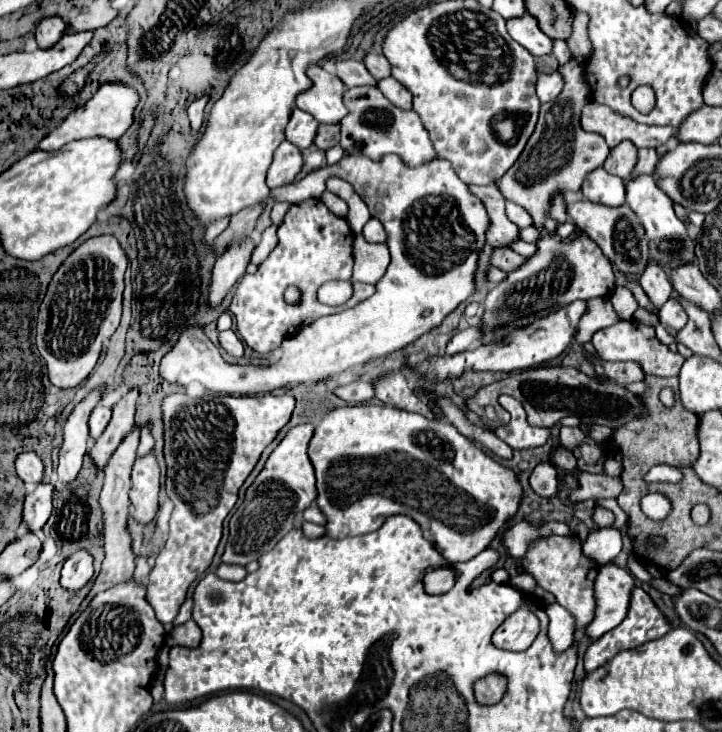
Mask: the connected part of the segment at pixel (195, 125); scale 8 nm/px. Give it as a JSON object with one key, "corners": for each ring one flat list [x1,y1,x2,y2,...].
{"corners":[[200,97,196,101,190,103,188,107,188,117,190,117,190,125,194,131,200,131,202,123,204,123,204,105,206,105,208,97]]}

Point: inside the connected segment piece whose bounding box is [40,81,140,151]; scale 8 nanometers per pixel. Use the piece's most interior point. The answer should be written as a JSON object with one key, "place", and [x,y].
{"place":[110,112]}

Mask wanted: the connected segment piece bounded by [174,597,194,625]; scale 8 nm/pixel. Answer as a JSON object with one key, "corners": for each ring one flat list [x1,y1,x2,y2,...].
{"corners":[[188,597,188,601,184,601,184,605,180,607,180,613,178,613,174,625,180,625,180,623,186,623,188,619,192,619,192,607,194,607,194,599]]}

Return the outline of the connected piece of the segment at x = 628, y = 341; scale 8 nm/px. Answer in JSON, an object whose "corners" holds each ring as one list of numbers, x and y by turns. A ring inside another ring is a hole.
{"corners":[[621,320,618,323,598,330,591,339,596,353,604,361,636,361,648,375,660,377,676,377,684,357,680,353,672,353,664,343,660,343,654,335,654,327,640,325,634,320]]}

